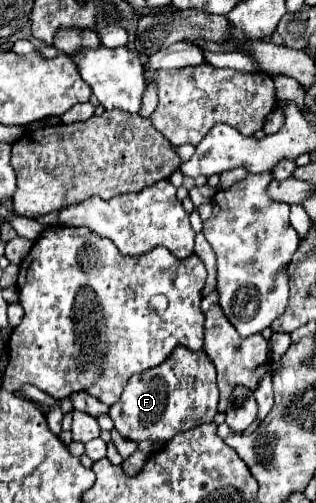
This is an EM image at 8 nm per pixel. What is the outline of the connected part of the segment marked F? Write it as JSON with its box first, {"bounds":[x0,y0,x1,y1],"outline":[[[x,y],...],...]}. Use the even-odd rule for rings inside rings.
{"bounds":[110,346,218,442],"outline":[[[178,346],[160,366],[144,370],[140,378],[132,376],[120,400],[110,406],[114,428],[128,440],[142,442],[168,442],[184,430],[192,430],[204,422],[212,422],[218,412],[218,386],[216,370],[204,350],[192,352]]]}

